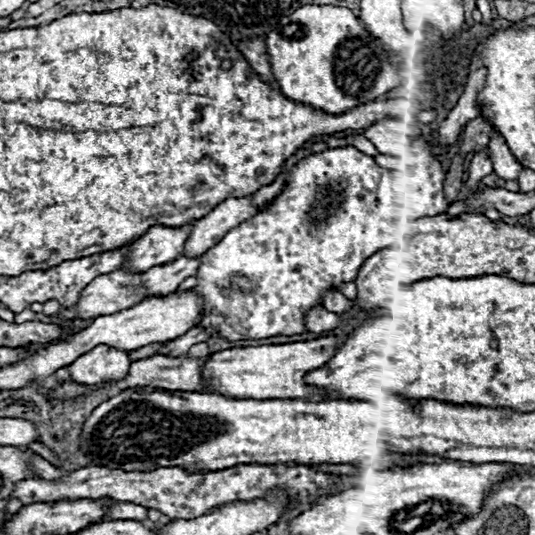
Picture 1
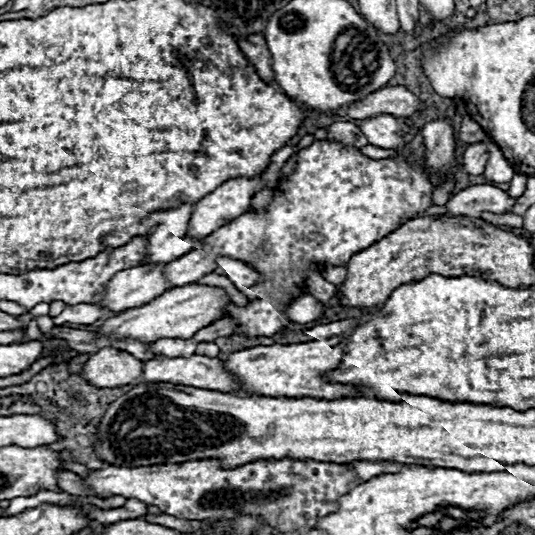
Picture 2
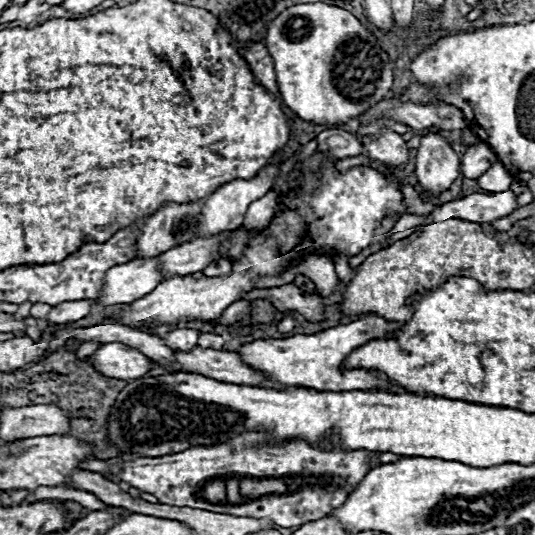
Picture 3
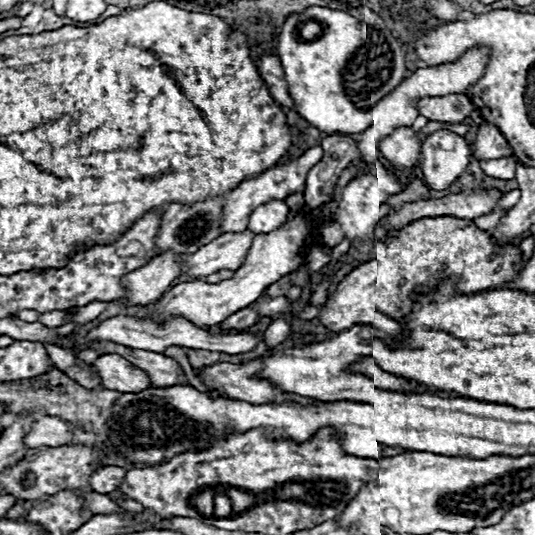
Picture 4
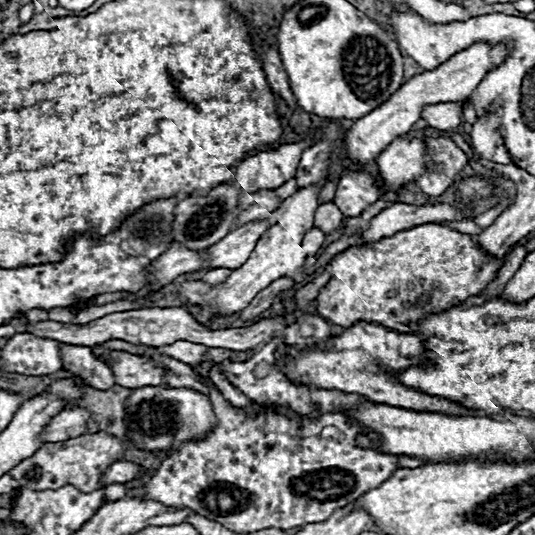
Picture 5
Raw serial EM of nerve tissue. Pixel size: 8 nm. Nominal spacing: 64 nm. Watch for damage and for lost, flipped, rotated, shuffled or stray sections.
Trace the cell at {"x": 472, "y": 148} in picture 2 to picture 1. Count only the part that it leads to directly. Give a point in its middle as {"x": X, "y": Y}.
{"x": 481, "y": 167}

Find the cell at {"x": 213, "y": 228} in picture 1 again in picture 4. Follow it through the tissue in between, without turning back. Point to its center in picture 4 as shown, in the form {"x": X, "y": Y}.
{"x": 278, "y": 183}

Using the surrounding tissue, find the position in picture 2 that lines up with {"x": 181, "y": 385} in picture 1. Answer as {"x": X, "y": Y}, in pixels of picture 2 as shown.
{"x": 189, "y": 386}

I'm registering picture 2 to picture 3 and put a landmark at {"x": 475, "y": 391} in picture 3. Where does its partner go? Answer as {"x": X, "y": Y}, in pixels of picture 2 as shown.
{"x": 459, "y": 389}

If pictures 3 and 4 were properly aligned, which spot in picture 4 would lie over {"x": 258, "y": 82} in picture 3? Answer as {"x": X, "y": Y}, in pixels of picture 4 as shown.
{"x": 267, "y": 88}

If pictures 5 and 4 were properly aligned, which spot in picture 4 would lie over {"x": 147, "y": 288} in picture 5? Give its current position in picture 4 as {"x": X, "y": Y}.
{"x": 143, "y": 293}

